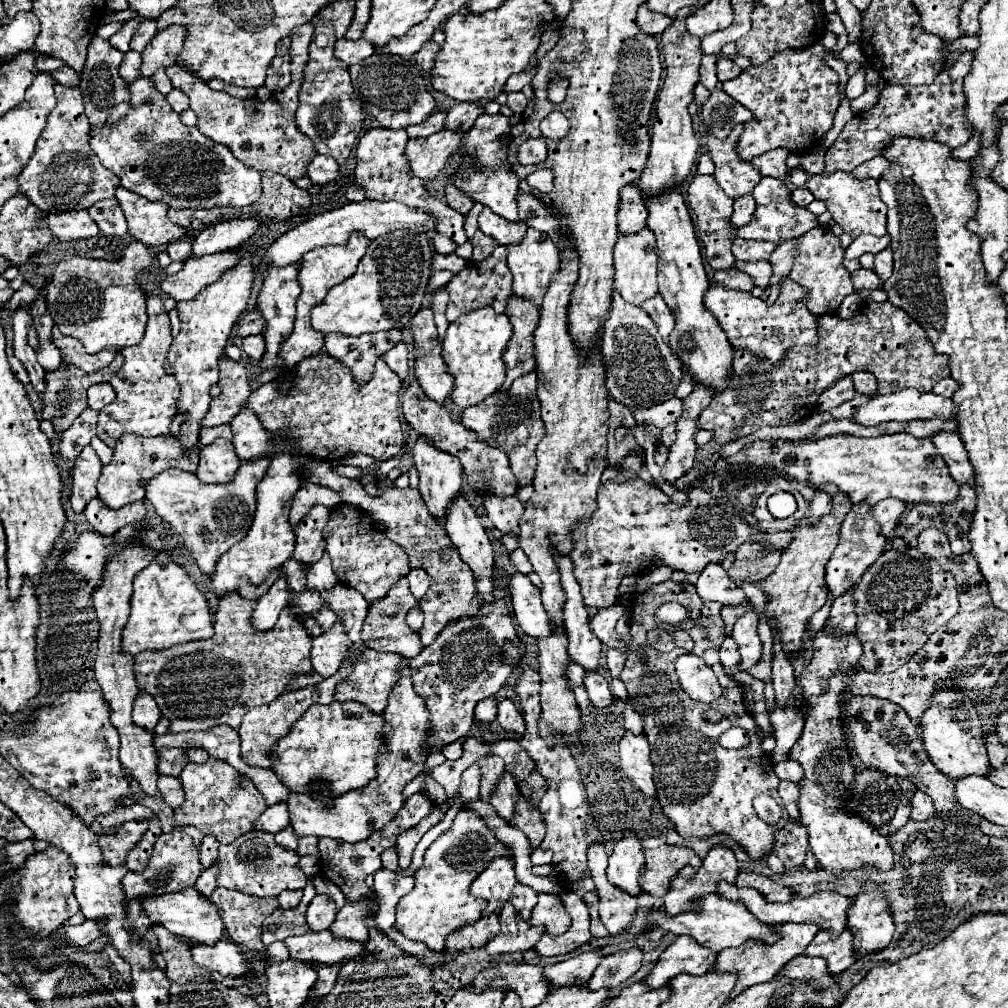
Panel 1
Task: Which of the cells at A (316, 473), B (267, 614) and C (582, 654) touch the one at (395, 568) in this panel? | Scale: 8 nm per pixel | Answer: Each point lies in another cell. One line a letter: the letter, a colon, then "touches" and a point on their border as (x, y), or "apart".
A: touches (398, 545)
B: apart
C: apart

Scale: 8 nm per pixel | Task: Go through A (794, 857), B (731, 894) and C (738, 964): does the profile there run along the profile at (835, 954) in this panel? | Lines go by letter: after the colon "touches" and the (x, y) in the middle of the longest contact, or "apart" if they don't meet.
A: apart
B: touches (831, 931)
C: touches (811, 941)

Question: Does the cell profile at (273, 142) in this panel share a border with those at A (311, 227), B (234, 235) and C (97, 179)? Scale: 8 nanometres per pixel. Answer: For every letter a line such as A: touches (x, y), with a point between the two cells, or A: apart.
A: apart
B: apart
C: apart

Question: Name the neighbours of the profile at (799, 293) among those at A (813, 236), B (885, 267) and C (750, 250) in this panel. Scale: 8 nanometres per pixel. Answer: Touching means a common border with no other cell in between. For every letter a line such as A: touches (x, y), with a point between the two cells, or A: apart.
A: touches (808, 294)
B: apart
C: apart

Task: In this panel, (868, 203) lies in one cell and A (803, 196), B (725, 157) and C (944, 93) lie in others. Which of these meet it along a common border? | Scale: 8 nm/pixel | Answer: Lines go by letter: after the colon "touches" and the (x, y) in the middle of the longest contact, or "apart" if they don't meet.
A: touches (810, 191)
B: apart
C: touches (839, 170)

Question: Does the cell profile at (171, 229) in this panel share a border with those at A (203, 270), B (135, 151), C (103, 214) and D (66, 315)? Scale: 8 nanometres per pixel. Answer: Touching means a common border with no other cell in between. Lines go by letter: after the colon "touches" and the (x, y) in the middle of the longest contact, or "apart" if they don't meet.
A: apart
B: touches (144, 196)
C: touches (123, 213)
D: touches (142, 243)

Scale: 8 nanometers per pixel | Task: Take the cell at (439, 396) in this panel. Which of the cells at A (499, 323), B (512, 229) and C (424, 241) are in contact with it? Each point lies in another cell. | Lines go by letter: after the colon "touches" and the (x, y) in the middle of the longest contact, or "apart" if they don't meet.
A: touches (448, 373)
B: apart
C: touches (412, 317)

